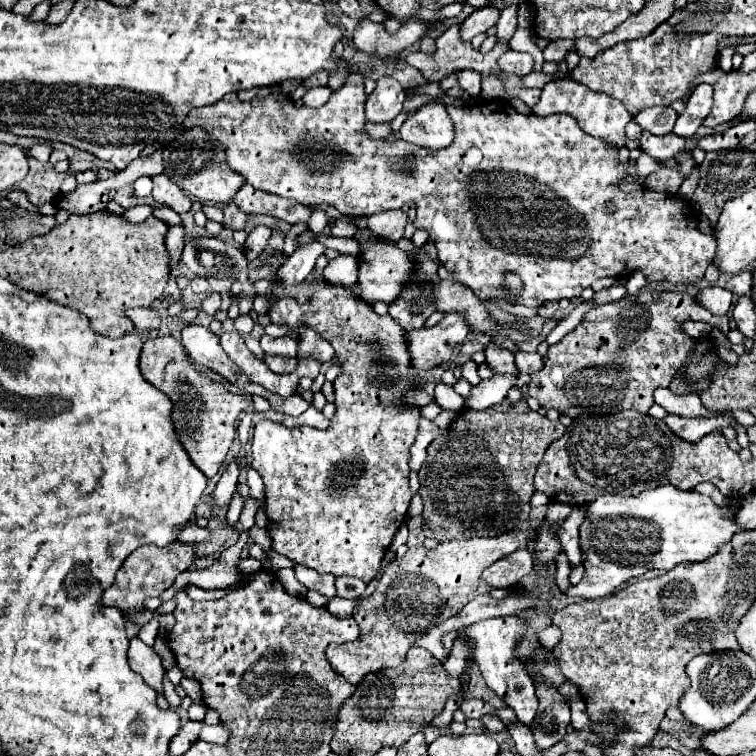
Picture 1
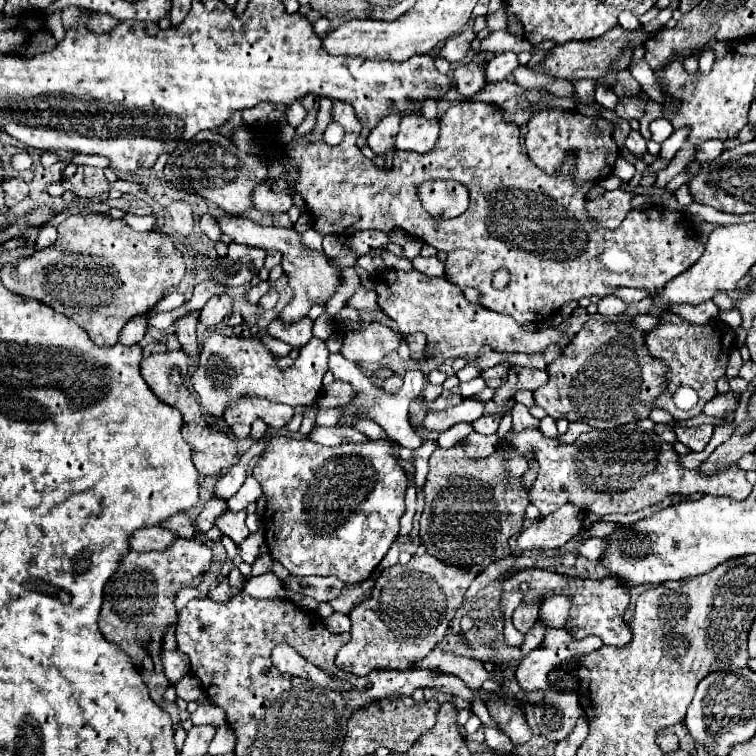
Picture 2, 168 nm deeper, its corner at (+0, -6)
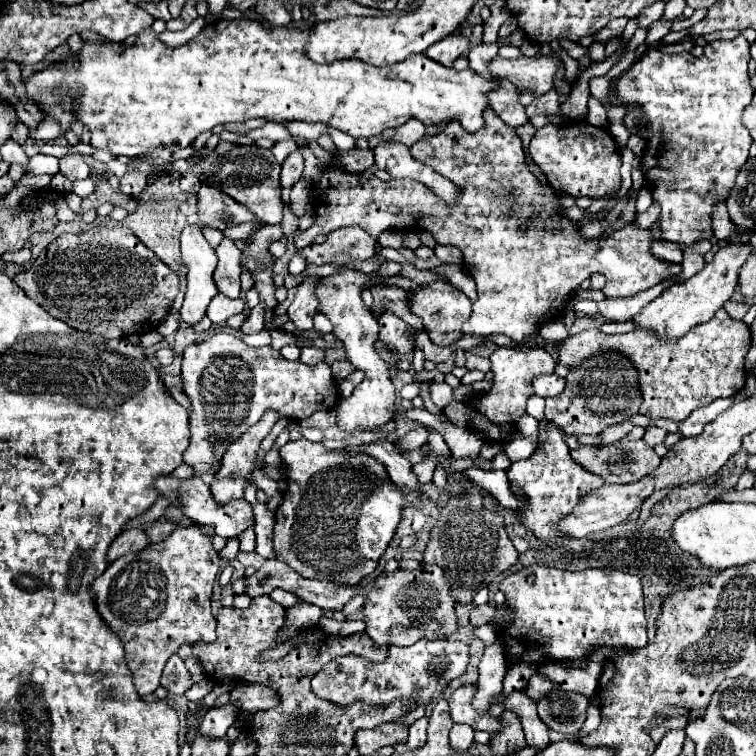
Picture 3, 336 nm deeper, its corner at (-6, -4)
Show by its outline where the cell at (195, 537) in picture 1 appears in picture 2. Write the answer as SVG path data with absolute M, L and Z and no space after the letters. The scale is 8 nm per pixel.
M148 526L132 532L130 536L130 550L134 552L150 552L150 550L164 550L168 548L178 536L174 536L170 530L164 530L160 526Z

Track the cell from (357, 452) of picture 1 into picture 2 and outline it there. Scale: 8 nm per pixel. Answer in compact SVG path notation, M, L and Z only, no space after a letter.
M280 434L270 436L270 448L264 450L258 464L252 470L252 476L260 482L264 494L268 496L268 508L264 510L262 524L264 524L264 538L266 538L270 556L276 558L292 576L336 576L342 582L362 582L362 580L366 580L372 574L372 570L378 566L378 562L386 556L386 552L390 550L394 540L398 538L400 518L406 512L404 496L406 496L406 488L408 488L408 478L404 476L404 470L398 466L398 462L388 454L394 448L394 444L396 442L392 442L392 440L368 440L364 444L342 444L342 446L326 448L326 446L310 442L306 438L296 440L292 436L280 436Z

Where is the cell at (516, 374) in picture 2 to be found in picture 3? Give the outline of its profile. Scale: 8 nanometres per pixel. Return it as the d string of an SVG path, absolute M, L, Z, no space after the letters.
M556 374L536 377L532 382L534 393L538 396L558 396L564 390L564 378Z

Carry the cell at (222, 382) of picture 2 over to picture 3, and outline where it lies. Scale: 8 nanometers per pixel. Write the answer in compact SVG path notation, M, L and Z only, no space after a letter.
M222 330L200 344L190 344L184 350L180 376L182 376L182 390L192 400L192 414L190 414L192 440L188 450L184 452L184 462L190 464L194 472L216 472L221 466L226 446L232 444L238 436L242 436L254 422L258 422L266 408L278 410L282 418L302 420L318 410L332 410L336 406L336 400L340 398L328 362L320 362L316 366L302 364L300 360L290 362L282 358L282 354L272 346L252 348L244 344L242 338Z

